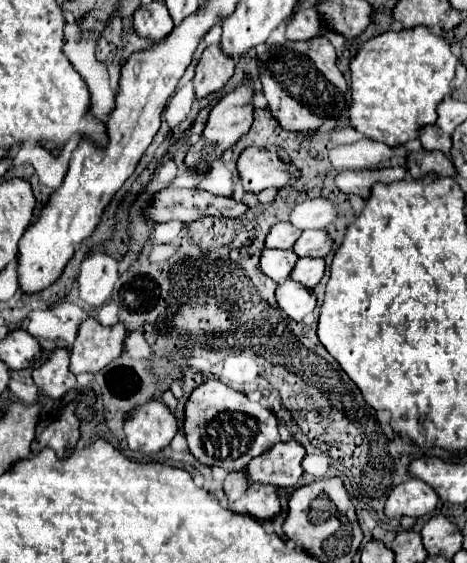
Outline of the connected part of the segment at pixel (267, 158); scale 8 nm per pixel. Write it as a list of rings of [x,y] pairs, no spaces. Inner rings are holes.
[[[248,147],[238,159],[238,173],[242,185],[250,193],[260,193],[262,189],[290,187],[300,177],[298,167],[280,161],[280,157],[264,147]]]

